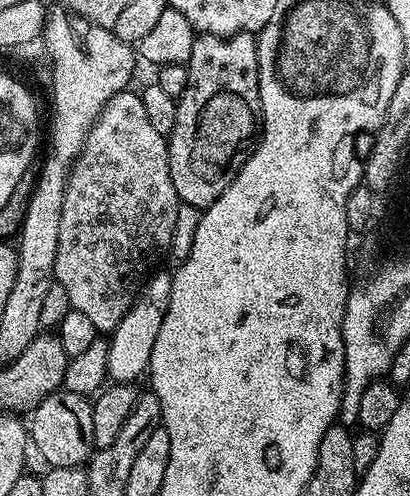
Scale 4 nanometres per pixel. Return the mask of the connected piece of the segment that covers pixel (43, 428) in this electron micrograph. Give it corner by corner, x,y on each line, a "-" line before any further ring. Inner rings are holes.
60,387
55,393
45,395
41,403
29,414
29,441
39,452
44,466
80,468
90,458
95,449
93,439
92,402
73,391

